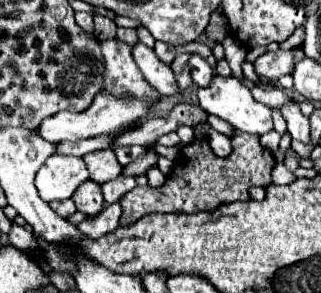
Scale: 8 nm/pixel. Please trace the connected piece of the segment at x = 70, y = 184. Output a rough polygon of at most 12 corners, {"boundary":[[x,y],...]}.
{"boundary":[[54,154],[36,172],[44,202],[72,198],[88,180],[82,158]]}

